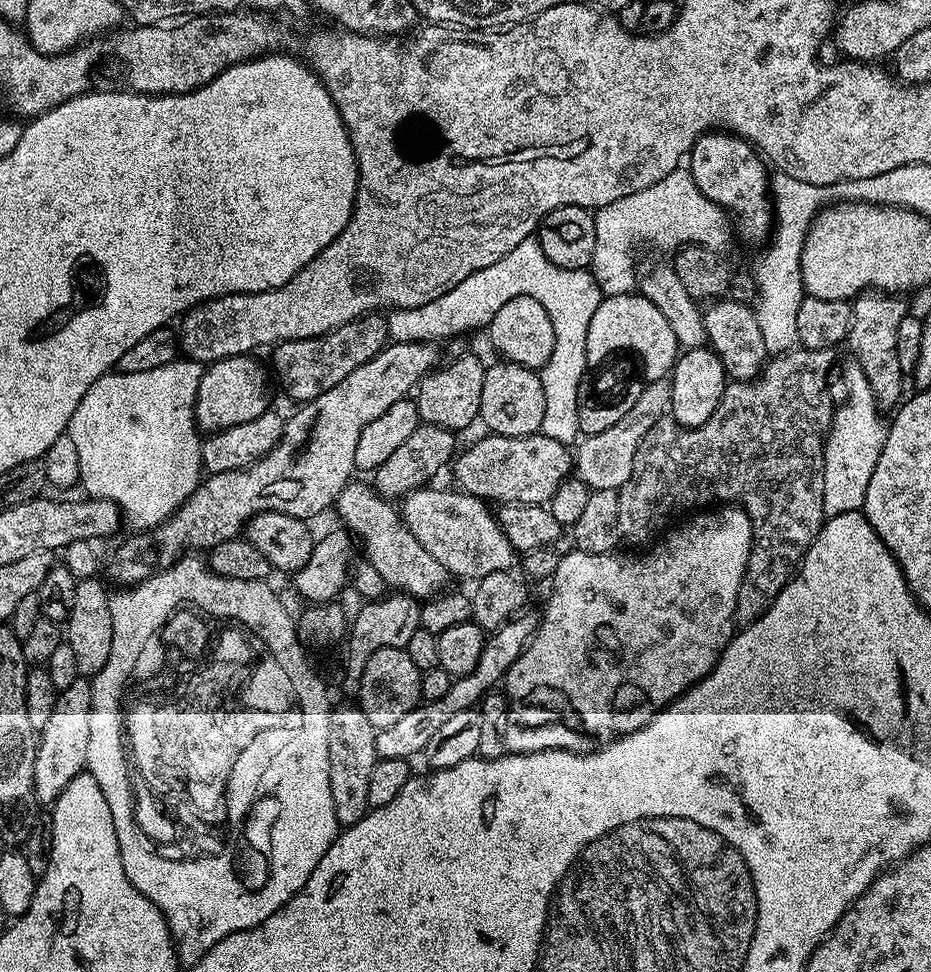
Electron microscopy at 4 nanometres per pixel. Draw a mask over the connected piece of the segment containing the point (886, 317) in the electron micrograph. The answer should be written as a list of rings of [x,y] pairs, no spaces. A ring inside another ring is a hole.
[[[861,294],[851,301],[852,321],[846,341],[846,348],[852,351],[852,356],[857,360],[858,370],[863,374],[869,388],[876,399],[876,407],[880,410],[895,409],[901,403],[900,387],[903,386],[905,377],[898,366],[898,350],[894,350],[894,345],[898,343],[898,325],[902,323],[902,318],[909,315],[910,308],[903,304],[901,297],[896,294]]]

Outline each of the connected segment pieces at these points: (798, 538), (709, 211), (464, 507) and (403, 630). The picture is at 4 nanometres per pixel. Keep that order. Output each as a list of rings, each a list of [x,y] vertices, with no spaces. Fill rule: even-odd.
[[[795,347],[790,352],[783,352],[780,356],[772,356],[765,363],[760,375],[755,376],[753,380],[738,380],[729,383],[724,389],[724,396],[718,402],[718,410],[702,422],[702,426],[697,428],[685,428],[681,430],[671,415],[665,414],[661,420],[654,422],[650,426],[650,434],[642,438],[638,446],[638,454],[634,454],[634,470],[630,470],[630,478],[618,490],[618,526],[620,527],[621,537],[625,541],[629,540],[632,544],[647,545],[648,539],[652,536],[652,531],[659,524],[664,524],[671,518],[672,512],[680,512],[683,508],[696,508],[692,510],[704,510],[717,502],[727,502],[732,506],[743,508],[752,523],[752,549],[750,558],[746,566],[746,574],[740,583],[738,598],[736,599],[736,611],[744,618],[755,618],[760,615],[764,609],[770,607],[774,598],[778,598],[781,590],[792,581],[796,575],[801,560],[804,559],[806,550],[812,544],[812,539],[820,531],[826,517],[824,507],[822,506],[822,473],[824,473],[824,437],[826,429],[830,423],[830,407],[828,408],[828,371],[831,370],[832,364],[828,360],[823,360],[826,356],[825,350],[810,350],[809,348]]]
[[[684,166],[666,174],[662,182],[638,190],[638,194],[626,194],[626,198],[610,202],[610,206],[595,213],[595,218],[596,241],[590,271],[604,296],[627,296],[637,287],[636,247],[639,244],[649,244],[667,254],[675,253],[685,244],[703,244],[705,248],[720,250],[730,232],[730,220],[724,209],[716,207],[698,190],[691,171]]]
[[[425,486],[417,492],[408,493],[403,497],[398,508],[404,525],[410,530],[410,534],[414,534],[414,538],[422,545],[423,549],[427,550],[433,558],[438,558],[438,562],[442,562],[442,566],[446,566],[446,570],[453,577],[465,576],[469,582],[478,581],[486,574],[507,572],[513,567],[512,563],[515,560],[517,563],[518,560],[516,549],[506,538],[499,519],[491,510],[493,511],[479,496],[470,496],[459,490],[439,492],[436,486]]]
[[[387,594],[381,597],[380,600],[367,601],[363,606],[365,608],[357,616],[353,615],[351,617],[350,631],[346,636],[346,645],[348,644],[348,665],[344,668],[344,688],[348,692],[352,692],[352,694],[359,693],[362,670],[366,670],[366,662],[371,656],[378,654],[378,650],[382,650],[383,648],[407,648],[410,637],[421,628],[420,604],[414,596]]]

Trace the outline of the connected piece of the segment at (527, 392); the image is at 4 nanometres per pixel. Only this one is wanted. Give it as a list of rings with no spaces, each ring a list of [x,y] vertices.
[[[509,362],[489,363],[484,369],[480,420],[497,436],[534,436],[546,414],[546,394],[542,394],[539,371]]]

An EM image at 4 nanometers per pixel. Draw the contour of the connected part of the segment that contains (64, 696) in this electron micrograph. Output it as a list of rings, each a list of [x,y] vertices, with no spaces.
[[[87,679],[75,680],[71,686],[59,689],[54,706],[54,714],[50,714],[50,722],[46,722],[44,729],[38,734],[36,745],[36,757],[34,758],[34,786],[36,787],[36,798],[41,805],[51,806],[70,786],[70,782],[79,772],[85,771],[88,759],[86,750],[90,743],[90,710],[92,709],[92,686]]]

